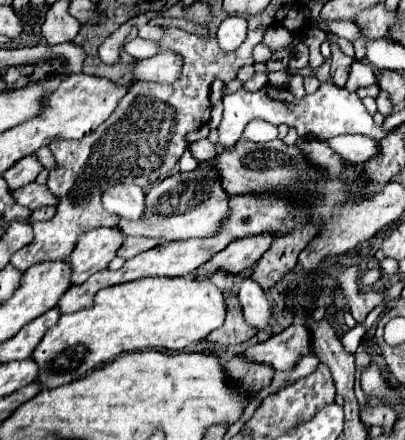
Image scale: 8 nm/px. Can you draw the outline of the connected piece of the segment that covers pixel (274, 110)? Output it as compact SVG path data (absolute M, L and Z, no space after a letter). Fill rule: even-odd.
M322 84L314 94L304 96L302 100L296 100L288 90L278 90L270 86L264 86L258 92L248 92L240 88L238 92L224 96L224 116L218 126L218 144L226 150L234 148L234 144L238 142L244 130L244 124L248 124L248 120L252 118L262 118L270 124L294 126L298 136L302 138L310 136L316 140L328 140L340 134L364 134L374 140L380 140L388 134L388 132L382 132L380 126L372 122L372 116L366 112L362 100L356 94L336 84Z

